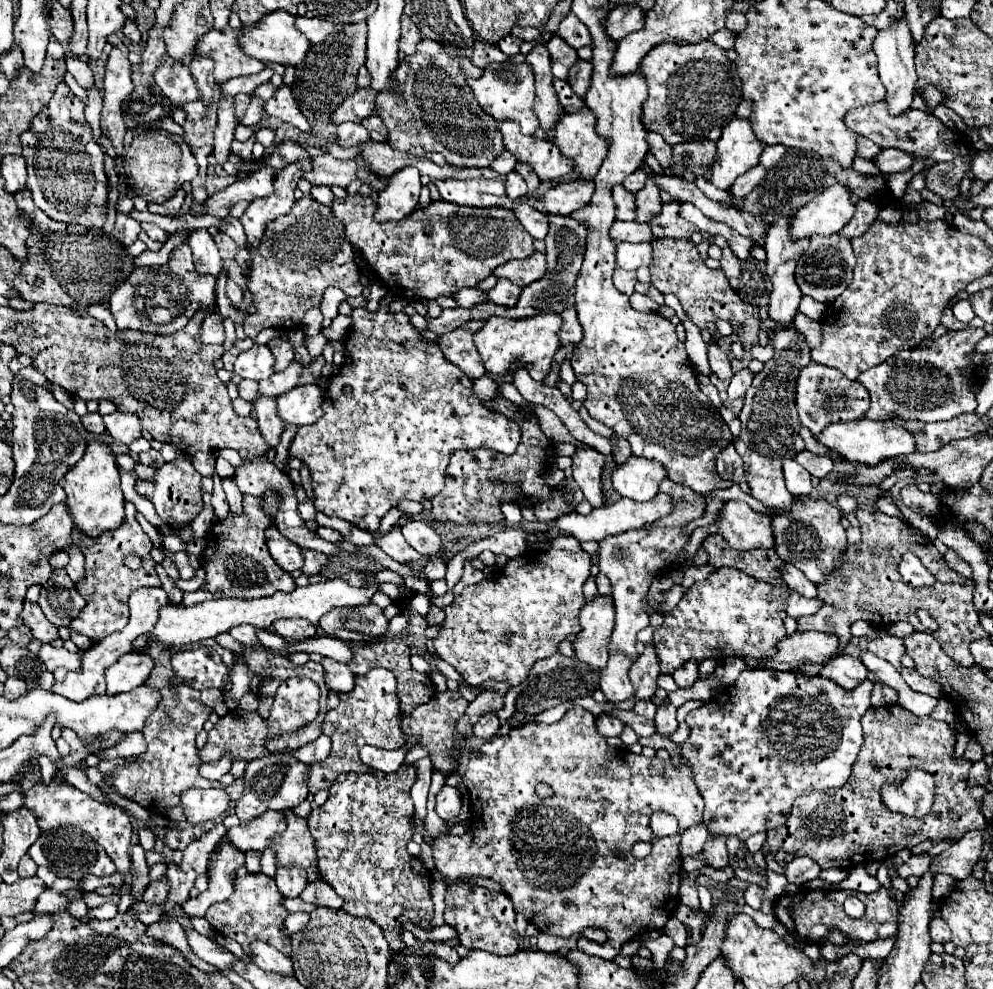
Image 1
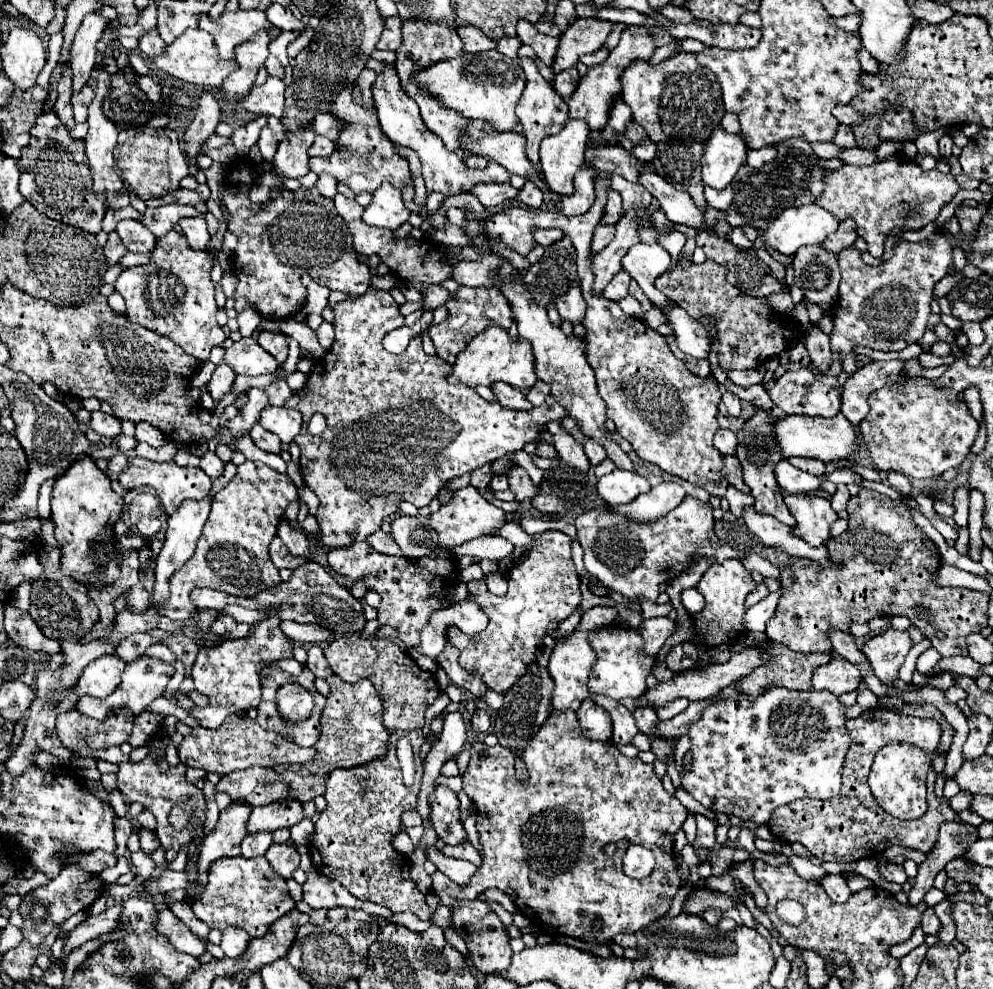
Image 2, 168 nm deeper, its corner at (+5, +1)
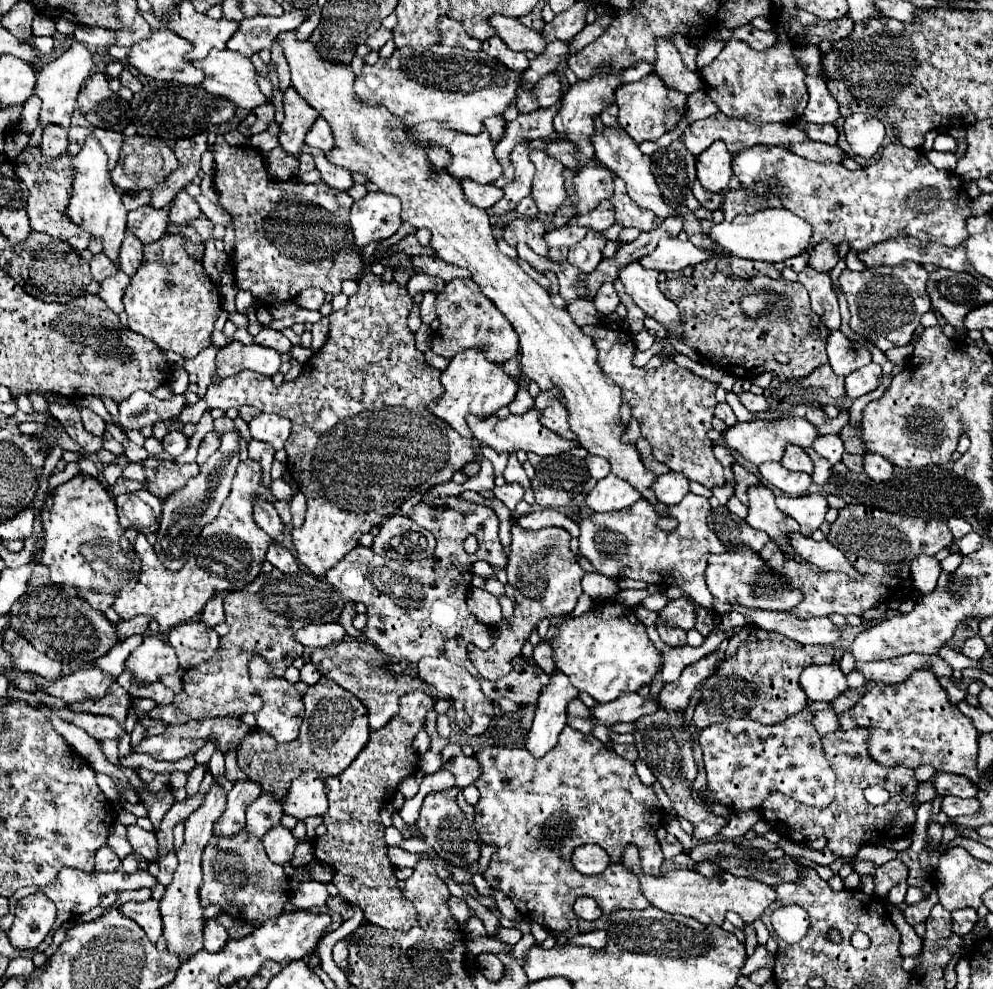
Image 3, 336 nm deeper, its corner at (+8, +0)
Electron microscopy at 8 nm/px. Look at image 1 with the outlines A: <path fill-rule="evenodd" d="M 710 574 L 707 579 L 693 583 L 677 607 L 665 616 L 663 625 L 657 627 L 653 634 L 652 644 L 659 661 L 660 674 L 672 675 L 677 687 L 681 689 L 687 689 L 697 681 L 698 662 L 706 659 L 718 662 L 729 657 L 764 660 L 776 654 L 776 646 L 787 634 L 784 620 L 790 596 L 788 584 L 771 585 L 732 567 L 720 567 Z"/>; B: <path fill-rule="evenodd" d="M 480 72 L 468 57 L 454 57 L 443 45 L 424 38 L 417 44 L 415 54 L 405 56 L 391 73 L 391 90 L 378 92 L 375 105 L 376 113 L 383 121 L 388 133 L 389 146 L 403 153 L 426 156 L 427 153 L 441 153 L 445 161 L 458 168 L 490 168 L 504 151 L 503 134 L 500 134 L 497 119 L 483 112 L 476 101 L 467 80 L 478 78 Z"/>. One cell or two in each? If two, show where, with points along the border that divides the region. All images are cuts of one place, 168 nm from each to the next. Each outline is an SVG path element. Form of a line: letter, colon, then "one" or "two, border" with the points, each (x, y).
A: two, border (697, 662), (691, 659), (687, 660), (672, 674)
B: one

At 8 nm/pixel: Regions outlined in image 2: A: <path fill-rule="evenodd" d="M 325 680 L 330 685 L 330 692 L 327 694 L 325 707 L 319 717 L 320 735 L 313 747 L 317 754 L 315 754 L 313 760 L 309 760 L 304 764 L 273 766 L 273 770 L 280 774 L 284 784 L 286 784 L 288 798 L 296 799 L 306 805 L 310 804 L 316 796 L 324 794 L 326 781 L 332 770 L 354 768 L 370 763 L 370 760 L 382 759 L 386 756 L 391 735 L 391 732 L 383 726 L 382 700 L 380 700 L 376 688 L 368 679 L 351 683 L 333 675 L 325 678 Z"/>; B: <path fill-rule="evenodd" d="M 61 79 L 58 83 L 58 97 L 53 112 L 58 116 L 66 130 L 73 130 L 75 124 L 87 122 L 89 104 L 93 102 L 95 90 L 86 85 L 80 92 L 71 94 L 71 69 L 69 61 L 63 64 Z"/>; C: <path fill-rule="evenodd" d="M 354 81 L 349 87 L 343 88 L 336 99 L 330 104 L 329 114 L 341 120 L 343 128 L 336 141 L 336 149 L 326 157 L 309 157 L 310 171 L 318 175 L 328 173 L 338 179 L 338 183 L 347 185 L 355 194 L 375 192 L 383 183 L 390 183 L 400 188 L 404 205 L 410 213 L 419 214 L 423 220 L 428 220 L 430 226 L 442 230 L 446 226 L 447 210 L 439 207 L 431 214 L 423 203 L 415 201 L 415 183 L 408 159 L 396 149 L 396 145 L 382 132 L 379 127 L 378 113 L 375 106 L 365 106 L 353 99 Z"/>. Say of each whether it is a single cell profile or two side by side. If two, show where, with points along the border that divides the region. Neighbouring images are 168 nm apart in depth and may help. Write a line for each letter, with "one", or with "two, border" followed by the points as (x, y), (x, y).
A: one
B: two, border (73, 95), (70, 98), (70, 102), (75, 123)
C: one

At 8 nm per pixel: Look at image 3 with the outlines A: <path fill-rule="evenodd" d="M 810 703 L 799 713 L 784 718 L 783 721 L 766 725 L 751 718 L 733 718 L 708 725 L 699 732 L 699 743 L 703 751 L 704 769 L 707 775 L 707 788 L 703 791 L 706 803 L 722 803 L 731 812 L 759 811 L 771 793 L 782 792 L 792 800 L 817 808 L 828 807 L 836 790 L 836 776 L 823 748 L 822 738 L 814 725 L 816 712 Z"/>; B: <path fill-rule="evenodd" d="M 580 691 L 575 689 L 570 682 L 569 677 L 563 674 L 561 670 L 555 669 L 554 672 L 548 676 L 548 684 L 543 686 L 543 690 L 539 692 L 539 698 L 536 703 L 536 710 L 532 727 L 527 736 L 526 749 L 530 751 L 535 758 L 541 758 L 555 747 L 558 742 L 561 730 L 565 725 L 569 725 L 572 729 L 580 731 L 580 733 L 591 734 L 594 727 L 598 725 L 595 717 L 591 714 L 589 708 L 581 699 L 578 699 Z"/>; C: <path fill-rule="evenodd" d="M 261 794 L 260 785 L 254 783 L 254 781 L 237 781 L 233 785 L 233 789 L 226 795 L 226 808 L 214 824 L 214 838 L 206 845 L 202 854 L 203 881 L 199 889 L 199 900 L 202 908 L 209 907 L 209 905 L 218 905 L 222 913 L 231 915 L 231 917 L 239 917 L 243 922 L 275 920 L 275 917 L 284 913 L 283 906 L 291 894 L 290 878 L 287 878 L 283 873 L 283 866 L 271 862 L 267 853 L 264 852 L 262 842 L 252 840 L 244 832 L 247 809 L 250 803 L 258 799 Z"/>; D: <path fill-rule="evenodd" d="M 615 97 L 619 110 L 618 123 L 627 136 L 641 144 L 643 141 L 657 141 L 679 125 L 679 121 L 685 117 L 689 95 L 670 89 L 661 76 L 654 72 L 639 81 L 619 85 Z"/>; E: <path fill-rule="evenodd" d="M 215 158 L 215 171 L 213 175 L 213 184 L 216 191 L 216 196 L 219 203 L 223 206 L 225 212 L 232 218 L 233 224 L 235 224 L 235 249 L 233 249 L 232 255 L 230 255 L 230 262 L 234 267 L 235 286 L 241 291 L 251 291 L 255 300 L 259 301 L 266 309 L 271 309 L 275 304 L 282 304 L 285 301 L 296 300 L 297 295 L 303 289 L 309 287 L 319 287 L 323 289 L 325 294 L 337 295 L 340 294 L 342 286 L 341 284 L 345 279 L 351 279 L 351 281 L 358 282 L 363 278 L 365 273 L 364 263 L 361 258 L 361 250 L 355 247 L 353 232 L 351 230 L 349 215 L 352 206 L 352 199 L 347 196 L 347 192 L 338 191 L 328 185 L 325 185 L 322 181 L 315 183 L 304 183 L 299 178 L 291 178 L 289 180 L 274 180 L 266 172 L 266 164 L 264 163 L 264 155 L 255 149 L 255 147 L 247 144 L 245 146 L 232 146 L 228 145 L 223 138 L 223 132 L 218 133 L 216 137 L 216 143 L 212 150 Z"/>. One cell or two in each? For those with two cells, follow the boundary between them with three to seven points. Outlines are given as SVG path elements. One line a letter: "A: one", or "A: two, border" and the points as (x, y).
A: one
B: two, border (576, 698), (566, 708), (567, 724)
C: two, border (243, 830), (228, 838), (214, 836)
D: one
E: one

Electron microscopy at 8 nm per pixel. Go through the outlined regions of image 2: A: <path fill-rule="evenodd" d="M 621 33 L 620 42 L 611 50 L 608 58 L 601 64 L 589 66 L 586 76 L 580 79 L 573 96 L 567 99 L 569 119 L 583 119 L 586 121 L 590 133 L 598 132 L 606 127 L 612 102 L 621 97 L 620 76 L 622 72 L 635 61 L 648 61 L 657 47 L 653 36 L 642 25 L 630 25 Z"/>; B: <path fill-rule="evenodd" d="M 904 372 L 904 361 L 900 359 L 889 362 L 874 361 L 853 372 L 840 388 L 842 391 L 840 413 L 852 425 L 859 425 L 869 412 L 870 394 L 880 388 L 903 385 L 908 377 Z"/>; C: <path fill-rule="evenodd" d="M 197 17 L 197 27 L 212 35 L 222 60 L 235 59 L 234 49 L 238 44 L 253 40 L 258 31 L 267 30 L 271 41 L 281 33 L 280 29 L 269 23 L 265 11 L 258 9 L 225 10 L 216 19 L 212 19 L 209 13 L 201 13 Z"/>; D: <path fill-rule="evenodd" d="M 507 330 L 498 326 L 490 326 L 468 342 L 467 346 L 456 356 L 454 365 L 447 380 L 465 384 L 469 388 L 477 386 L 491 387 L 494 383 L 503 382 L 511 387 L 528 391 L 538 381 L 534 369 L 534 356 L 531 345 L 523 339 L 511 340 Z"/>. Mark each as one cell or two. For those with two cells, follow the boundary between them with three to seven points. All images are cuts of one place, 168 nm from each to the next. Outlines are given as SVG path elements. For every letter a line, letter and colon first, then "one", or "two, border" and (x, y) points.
A: one
B: one
C: one
D: one

